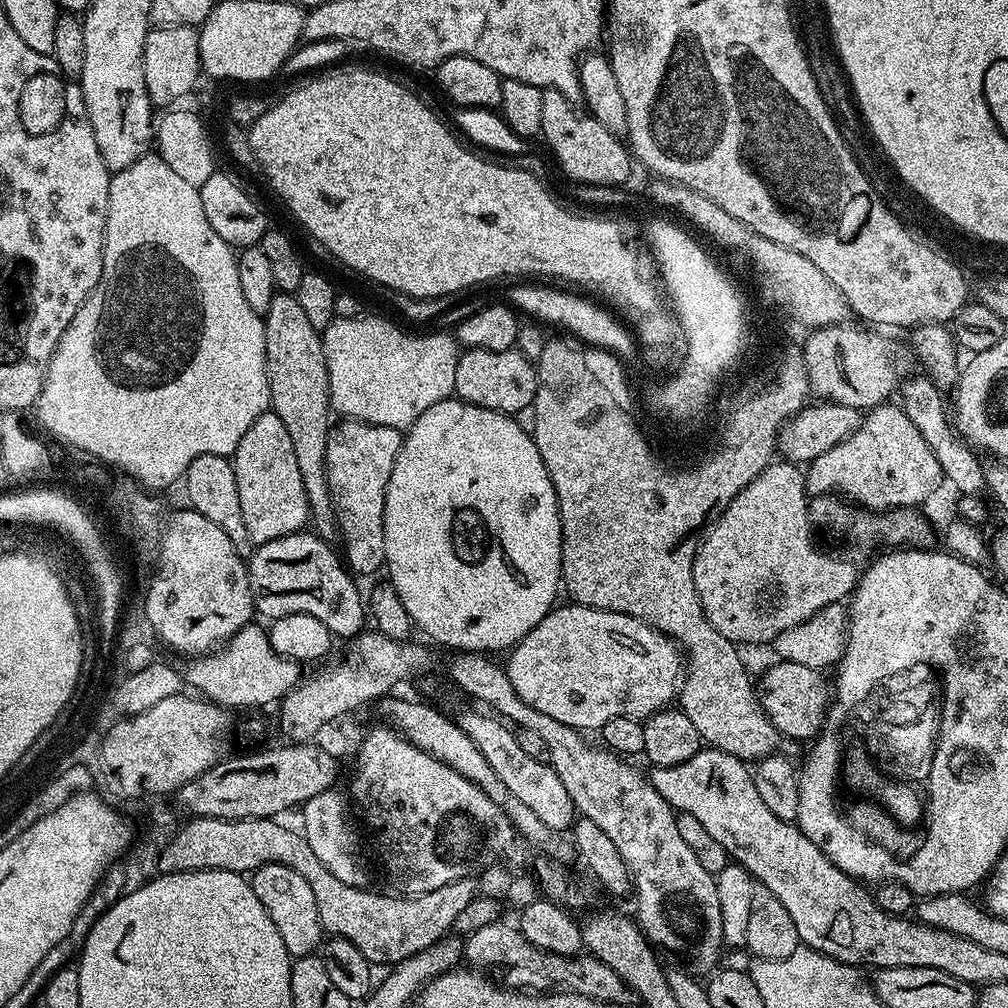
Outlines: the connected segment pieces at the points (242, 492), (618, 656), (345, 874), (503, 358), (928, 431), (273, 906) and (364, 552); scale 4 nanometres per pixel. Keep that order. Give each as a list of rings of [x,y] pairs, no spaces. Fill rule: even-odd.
[[[269,410],[257,418],[254,426],[250,426],[246,434],[242,434],[242,442],[238,442],[230,459],[234,478],[238,478],[238,502],[242,506],[242,522],[246,526],[246,534],[250,534],[253,545],[259,546],[274,538],[301,531],[309,523],[308,499],[306,486],[302,486],[302,470],[298,470],[298,458],[294,458],[290,434],[276,412]]]
[[[575,602],[561,603],[519,640],[511,649],[506,663],[510,686],[518,690],[518,698],[542,714],[550,714],[558,722],[581,730],[598,730],[610,718],[629,716],[645,721],[655,712],[667,708],[677,699],[686,671],[686,660],[676,641],[664,636],[633,616],[621,612],[604,612]]]
[[[329,790],[326,792],[319,792],[318,794],[314,794],[314,798],[310,798],[306,801],[304,805],[302,805],[302,812],[304,812],[304,825],[302,825],[302,831],[304,837],[306,838],[306,842],[310,842],[310,850],[314,850],[314,854],[318,858],[318,862],[322,862],[322,866],[326,866],[326,870],[330,870],[330,874],[334,874],[334,878],[339,878],[341,882],[346,882],[350,886],[354,886],[355,888],[365,887],[369,882],[368,880],[368,872],[364,869],[364,860],[360,857],[360,840],[356,837],[356,828],[352,825],[352,820],[348,817],[348,804],[349,801],[346,799],[344,801],[344,796],[340,792],[336,792],[337,790]]]
[[[464,348],[456,358],[455,395],[467,404],[495,412],[519,414],[536,399],[536,365],[518,350],[495,352],[481,348]]]
[[[927,375],[912,376],[903,381],[898,389],[899,403],[904,413],[914,422],[926,444],[930,446],[943,472],[943,479],[957,488],[956,492],[963,495],[977,495],[985,491],[984,464],[979,460],[967,440],[956,431],[950,419],[950,408],[946,396],[937,388]]]
[[[264,864],[251,873],[250,883],[254,894],[258,894],[258,902],[266,906],[266,914],[270,914],[270,922],[274,922],[288,953],[294,958],[313,955],[321,947],[326,933],[318,918],[314,893],[310,891],[306,878],[302,878],[302,874],[290,866]]]
[[[361,420],[339,421],[341,424],[328,433],[326,446],[326,478],[330,486],[332,501],[336,507],[336,521],[340,523],[340,540],[344,544],[342,556],[347,567],[357,577],[372,576],[385,567],[386,538],[384,537],[384,507],[386,506],[386,486],[390,478],[390,470],[394,470],[394,462],[400,453],[402,439],[401,429],[391,428],[385,424],[367,424]]]

